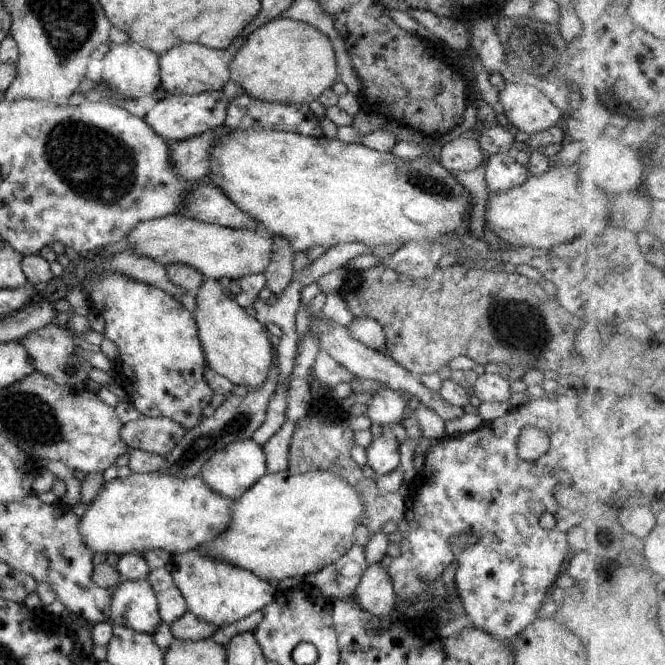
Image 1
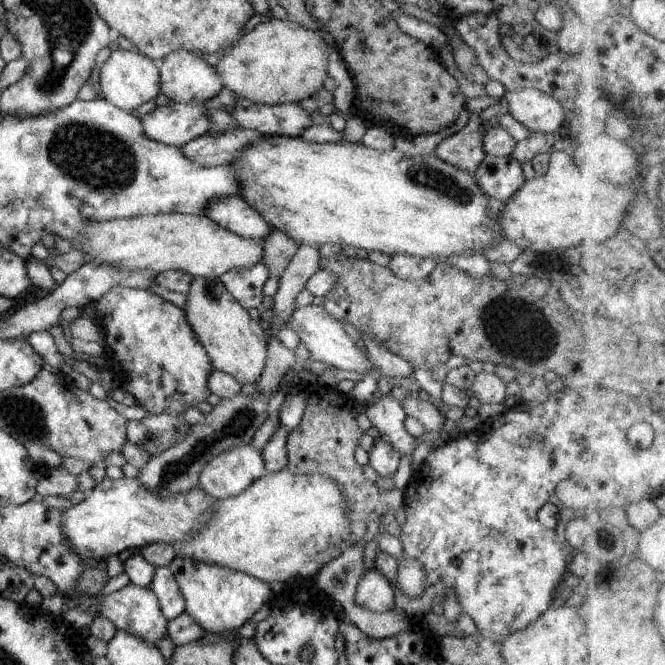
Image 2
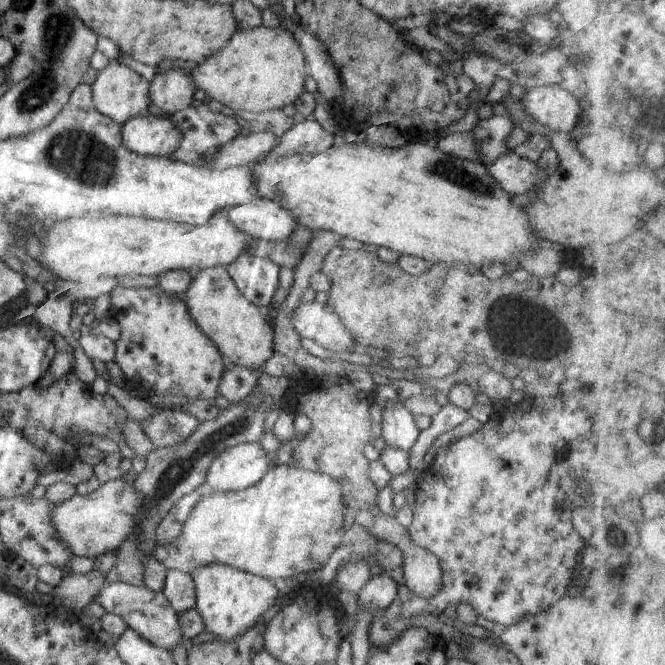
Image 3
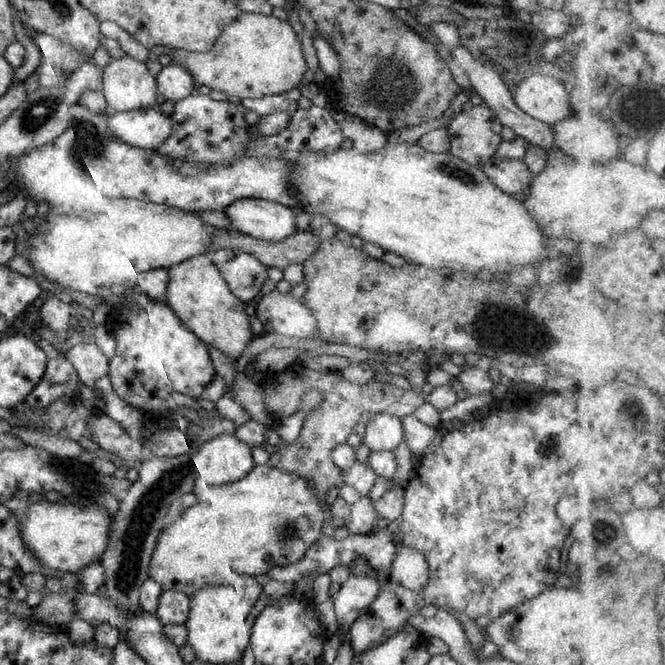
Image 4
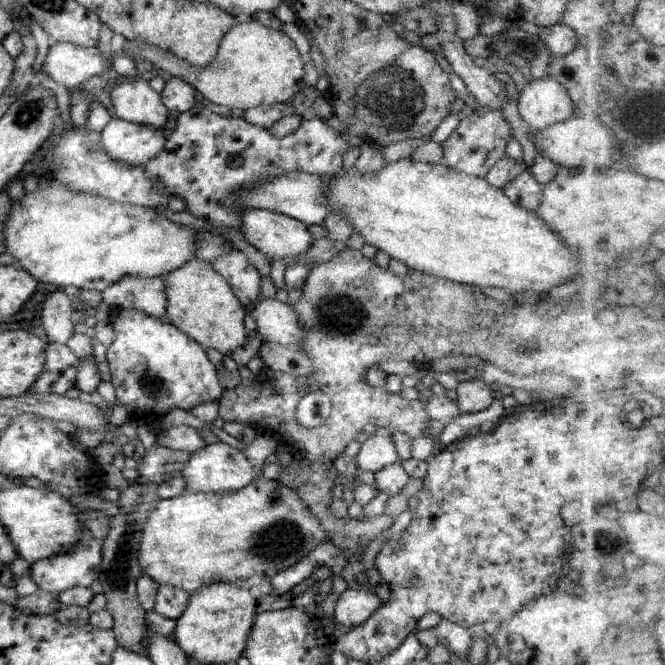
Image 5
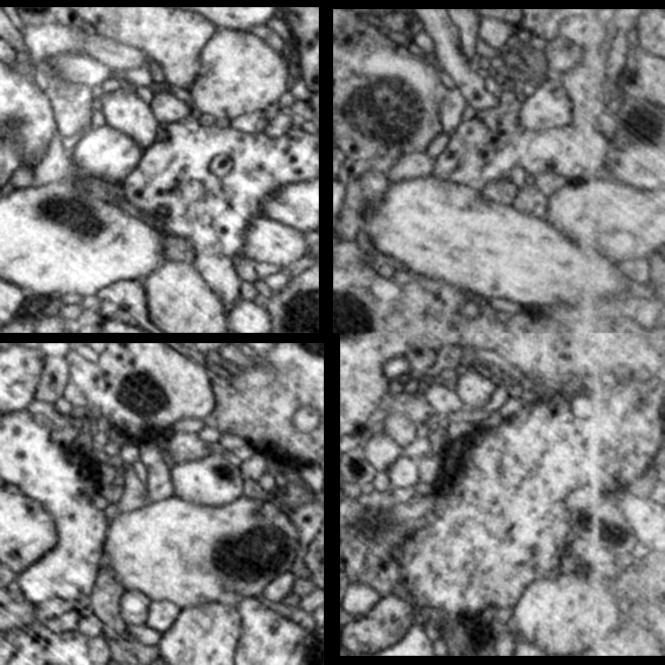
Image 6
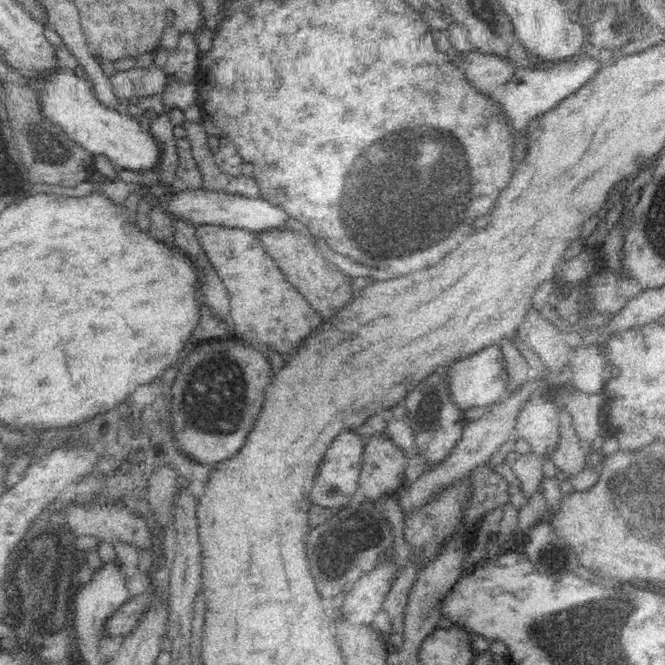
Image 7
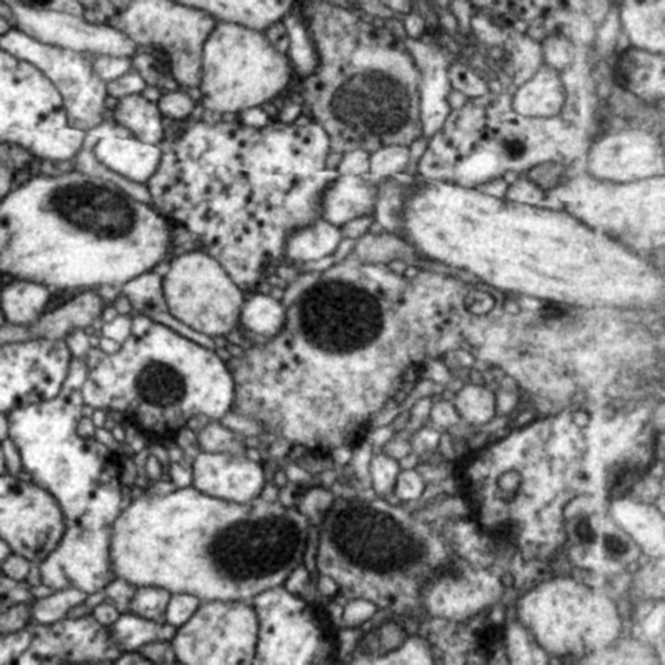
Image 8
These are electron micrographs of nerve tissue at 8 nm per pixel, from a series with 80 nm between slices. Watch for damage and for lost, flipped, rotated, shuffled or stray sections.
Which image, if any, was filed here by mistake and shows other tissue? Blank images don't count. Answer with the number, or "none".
7

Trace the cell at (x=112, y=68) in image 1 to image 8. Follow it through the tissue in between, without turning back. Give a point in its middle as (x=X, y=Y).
(x=144, y=117)

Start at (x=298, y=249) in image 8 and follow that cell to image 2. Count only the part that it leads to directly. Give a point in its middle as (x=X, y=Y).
(x=232, y=213)

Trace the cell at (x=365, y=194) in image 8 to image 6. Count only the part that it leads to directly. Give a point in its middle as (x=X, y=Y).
(x=300, y=205)

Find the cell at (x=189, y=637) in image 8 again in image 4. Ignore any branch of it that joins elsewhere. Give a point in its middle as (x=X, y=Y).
(x=222, y=621)

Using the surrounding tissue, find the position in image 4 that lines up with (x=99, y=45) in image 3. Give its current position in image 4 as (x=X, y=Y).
(x=106, y=31)

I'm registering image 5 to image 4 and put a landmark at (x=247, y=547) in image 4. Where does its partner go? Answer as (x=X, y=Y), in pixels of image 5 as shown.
(x=250, y=556)

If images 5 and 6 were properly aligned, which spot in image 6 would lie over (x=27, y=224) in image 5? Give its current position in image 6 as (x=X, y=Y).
(x=13, y=230)

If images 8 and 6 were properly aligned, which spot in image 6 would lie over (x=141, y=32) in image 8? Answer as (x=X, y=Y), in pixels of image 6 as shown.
(x=137, y=39)

